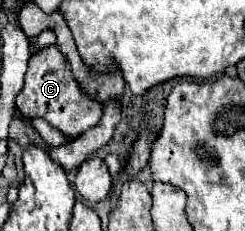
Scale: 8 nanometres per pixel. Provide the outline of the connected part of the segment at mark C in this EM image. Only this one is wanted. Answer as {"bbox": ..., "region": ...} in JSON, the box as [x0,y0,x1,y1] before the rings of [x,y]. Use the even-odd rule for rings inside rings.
{"bbox":[16,46,102,138],"region":[[[56,46],[32,54],[26,72],[26,84],[22,94],[18,94],[16,98],[16,106],[24,116],[44,118],[52,128],[62,132],[66,138],[78,138],[84,130],[96,126],[102,114],[100,102],[92,102],[92,98],[84,98],[84,94],[76,90],[72,74],[68,74],[68,62],[64,62],[64,54],[60,54]]]}

